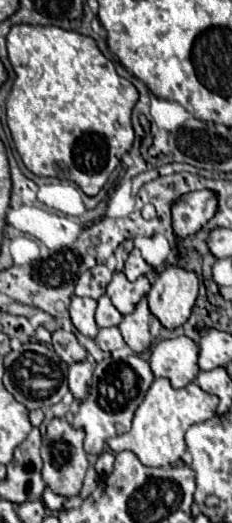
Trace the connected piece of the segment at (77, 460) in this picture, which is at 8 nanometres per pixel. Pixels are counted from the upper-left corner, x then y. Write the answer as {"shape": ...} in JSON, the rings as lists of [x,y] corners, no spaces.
{"shape":[[[55,417],[49,421],[47,425],[47,433],[43,437],[43,445],[41,445],[41,457],[43,457],[43,479],[45,483],[65,495],[65,497],[71,497],[71,495],[77,495],[81,491],[81,485],[83,485],[83,479],[85,479],[85,473],[89,469],[89,459],[87,459],[87,453],[83,449],[83,435],[81,429],[73,429],[65,417]]]}

